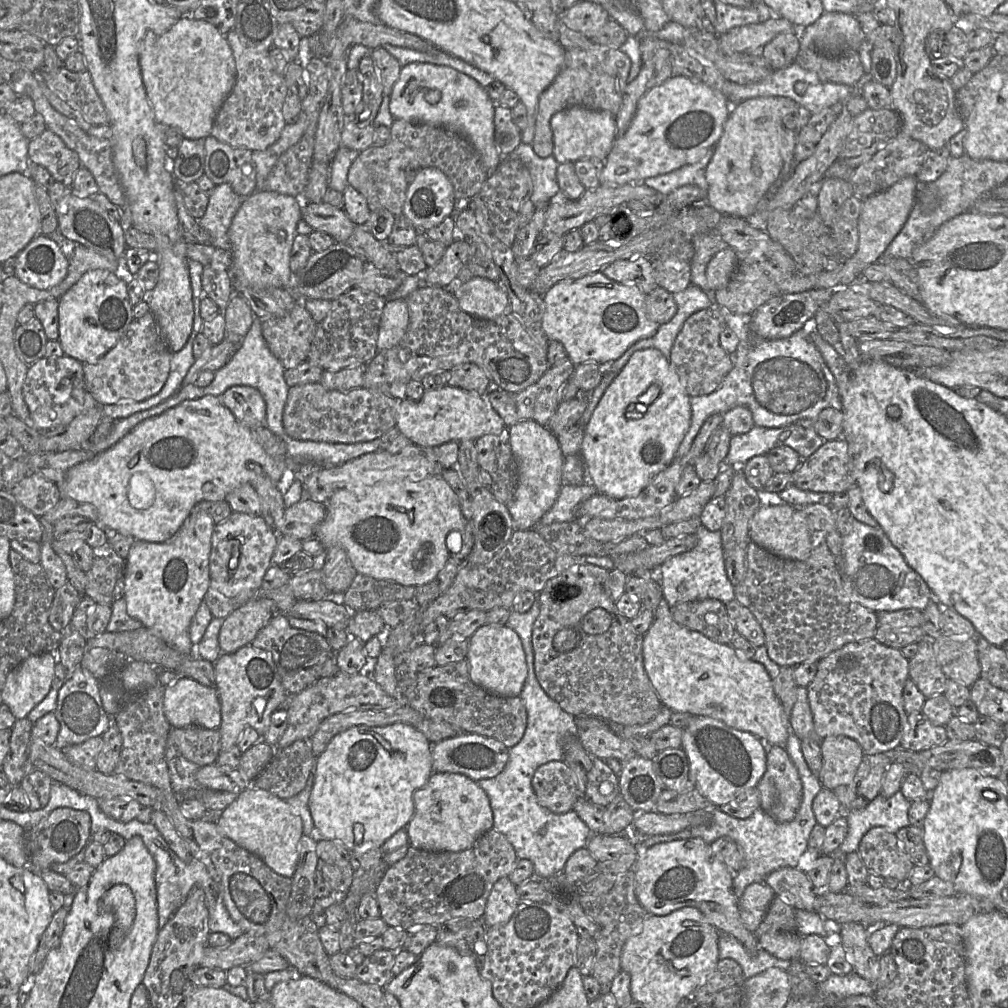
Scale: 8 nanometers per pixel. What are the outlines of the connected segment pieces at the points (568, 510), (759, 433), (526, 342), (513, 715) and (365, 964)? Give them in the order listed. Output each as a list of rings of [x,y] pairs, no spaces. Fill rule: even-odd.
[[[589,481],[579,486],[563,483],[555,503],[540,522],[547,525],[554,522],[581,521],[578,517],[580,504],[596,493],[599,493],[598,490]]]
[[[792,423],[780,428],[754,426],[745,434],[732,435],[728,454],[723,466],[744,469],[745,464],[755,456],[766,455],[776,448],[779,442],[786,440],[786,431],[801,430],[802,426]]]
[[[421,286],[411,292],[405,301],[408,306],[409,324],[405,336],[391,349],[377,352],[367,364],[362,388],[390,395],[398,400],[407,398],[407,387],[412,381],[421,381],[436,370],[451,371],[466,363],[482,368],[490,381],[509,393],[518,393],[536,383],[550,367],[546,350],[529,334],[521,320],[512,312],[506,312],[494,320],[480,319],[464,312],[450,288]]]
[[[466,660],[417,673],[414,690],[403,694],[407,704],[432,720],[441,720],[460,729],[463,733],[478,734],[498,740],[511,749],[523,738],[527,728],[527,710],[519,696],[492,695],[477,686],[470,677]]]
[[[385,948],[376,950],[358,965],[355,978],[368,984],[376,984],[384,990],[394,977],[392,973],[394,959],[394,951]]]

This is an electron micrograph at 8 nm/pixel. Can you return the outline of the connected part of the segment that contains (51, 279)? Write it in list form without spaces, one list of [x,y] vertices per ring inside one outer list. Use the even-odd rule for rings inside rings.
[[[42,233],[13,259],[13,274],[39,290],[48,290],[60,284],[67,276],[68,267],[67,249]]]

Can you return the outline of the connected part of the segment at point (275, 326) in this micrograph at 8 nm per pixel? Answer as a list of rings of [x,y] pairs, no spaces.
[[[297,300],[286,316],[262,321],[262,334],[270,351],[286,370],[307,360],[317,326],[303,300]]]

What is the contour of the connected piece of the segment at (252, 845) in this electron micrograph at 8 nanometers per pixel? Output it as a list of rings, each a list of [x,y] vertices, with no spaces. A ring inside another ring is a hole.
[[[250,786],[224,809],[217,819],[219,831],[240,847],[258,856],[275,873],[292,879],[299,860],[302,820],[286,800]]]

